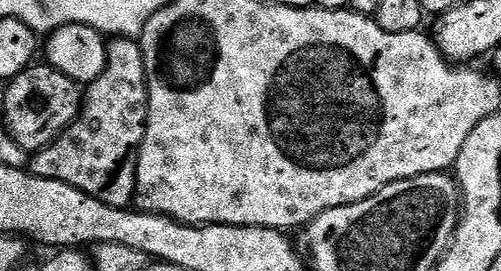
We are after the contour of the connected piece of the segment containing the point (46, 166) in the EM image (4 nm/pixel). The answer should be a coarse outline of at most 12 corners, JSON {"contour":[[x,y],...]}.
{"contour":[[139,39],[109,43],[38,178],[128,208],[148,125]]}

